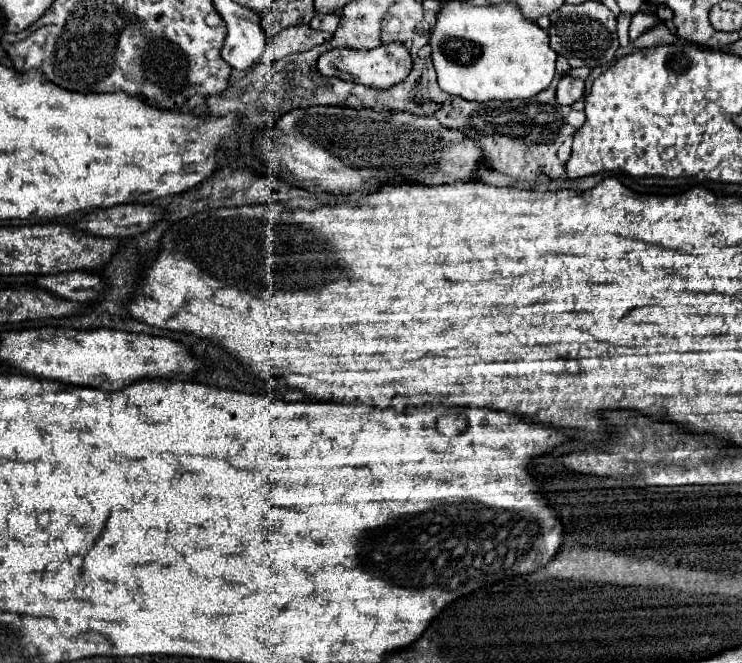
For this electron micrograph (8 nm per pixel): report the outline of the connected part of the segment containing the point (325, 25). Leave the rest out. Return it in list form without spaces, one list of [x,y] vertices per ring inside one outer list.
[[[317,13],[309,25],[311,25],[313,29],[321,29],[321,31],[335,33],[335,29],[337,29],[337,25],[339,25],[339,15],[337,15],[337,13],[327,13],[327,15]]]

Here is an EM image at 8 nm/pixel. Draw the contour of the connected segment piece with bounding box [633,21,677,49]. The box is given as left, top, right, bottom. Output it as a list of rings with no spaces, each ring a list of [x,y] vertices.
[[[657,23],[653,29],[649,29],[647,33],[643,33],[637,41],[633,41],[633,49],[649,49],[649,47],[657,47],[657,45],[665,45],[665,43],[675,43],[677,37],[671,35],[665,27],[665,23]]]

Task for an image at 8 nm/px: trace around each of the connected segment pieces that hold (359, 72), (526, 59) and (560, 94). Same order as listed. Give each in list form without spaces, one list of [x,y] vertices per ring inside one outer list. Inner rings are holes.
[[[381,43],[371,51],[355,51],[355,49],[331,49],[325,51],[317,59],[317,71],[327,77],[337,77],[343,81],[361,83],[373,89],[389,89],[401,83],[411,71],[411,55],[409,49],[401,43]]]
[[[453,1],[443,3],[437,13],[437,23],[431,29],[429,45],[433,49],[431,61],[437,71],[439,87],[449,95],[457,95],[467,101],[511,101],[511,99],[529,99],[549,87],[555,75],[555,51],[549,47],[549,35],[535,21],[529,23],[517,11],[517,3],[499,3],[499,5],[471,5]]]
[[[569,73],[563,75],[557,83],[557,93],[555,93],[557,103],[573,105],[575,101],[579,101],[583,97],[583,89],[585,89],[585,85],[581,79],[573,79]]]

